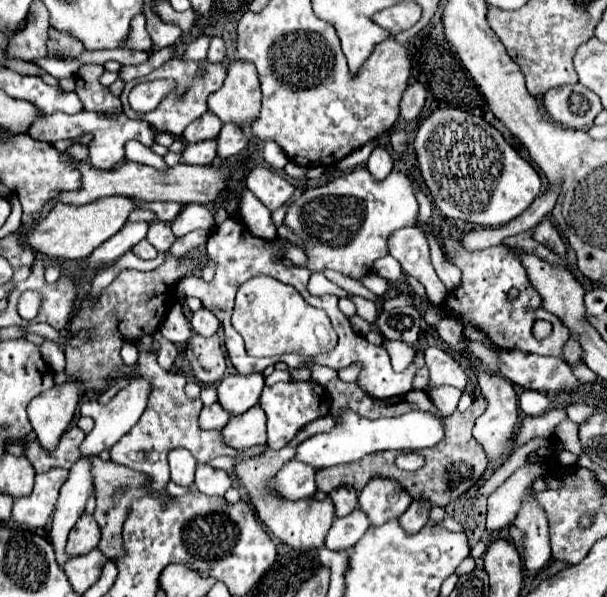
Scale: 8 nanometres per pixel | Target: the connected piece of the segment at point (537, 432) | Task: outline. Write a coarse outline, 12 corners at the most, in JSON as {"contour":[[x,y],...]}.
{"contour":[[561,407],[545,415],[525,417],[517,429],[519,447],[533,437],[553,437],[553,429],[563,419]]}

